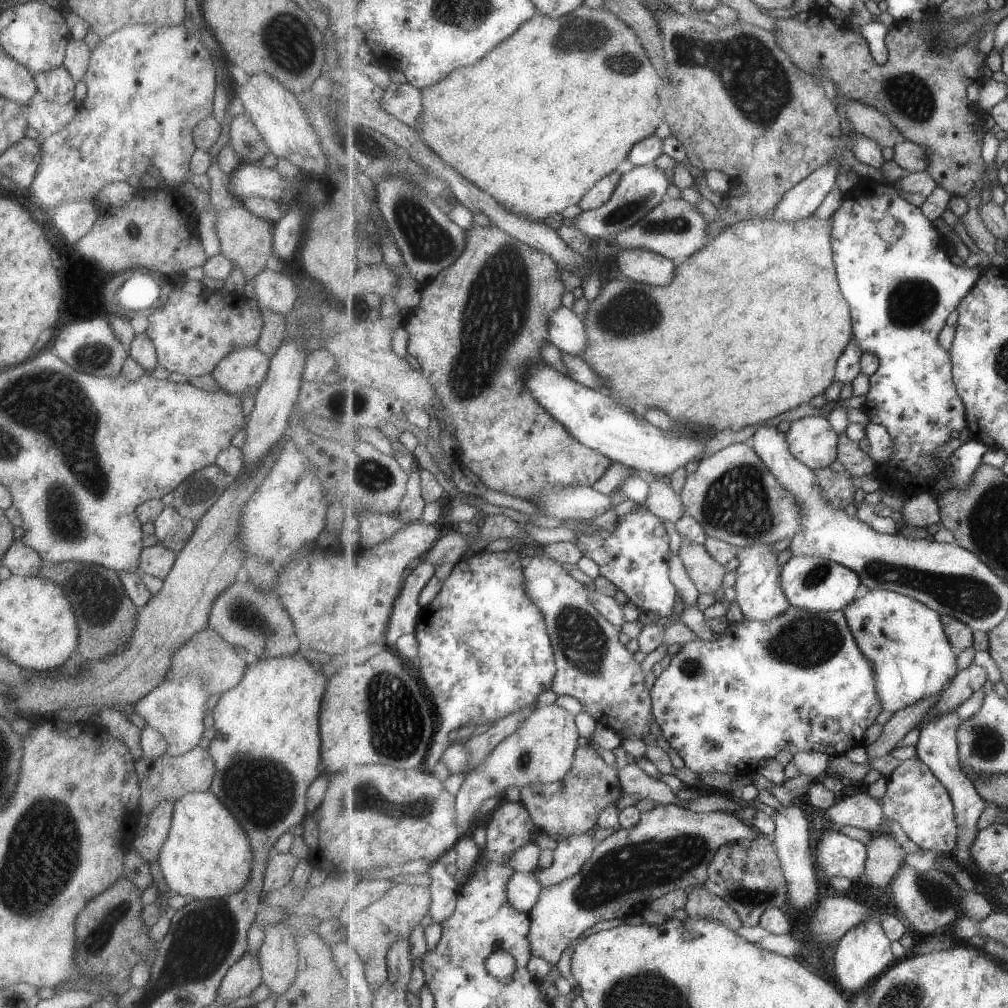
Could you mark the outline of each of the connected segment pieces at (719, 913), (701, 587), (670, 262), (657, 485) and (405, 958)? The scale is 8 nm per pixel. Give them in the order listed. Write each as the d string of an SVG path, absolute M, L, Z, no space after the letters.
M704 886L689 891L685 911L689 916L715 918L733 932L744 924L739 913L721 896L709 892Z
M682 538L679 558L699 593L714 594L723 588L725 565L715 560L705 545Z
M618 248L616 262L622 274L649 286L671 284L678 264L678 261L645 248Z
M654 480L651 482L649 498L645 502L655 516L675 524L689 511L685 508L682 496L679 496L669 483Z
M399 938L387 954L389 982L403 990L408 990L407 984L411 980L412 961L409 952L411 944L408 938Z

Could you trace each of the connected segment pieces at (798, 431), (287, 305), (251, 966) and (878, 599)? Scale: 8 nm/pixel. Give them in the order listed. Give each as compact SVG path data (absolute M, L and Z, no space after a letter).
M810 415L793 421L786 436L791 452L813 470L828 467L839 458L840 436L827 416Z
M266 267L252 279L257 308L288 319L298 295L295 284L284 273L273 272Z
M245 952L234 962L223 976L214 1004L222 1006L237 998L249 996L254 988L262 983L259 956L255 952Z
M869 589L845 611L859 648L873 664L877 694L884 711L895 714L921 698L939 694L959 674L959 653L945 632L943 615L920 600L889 590Z

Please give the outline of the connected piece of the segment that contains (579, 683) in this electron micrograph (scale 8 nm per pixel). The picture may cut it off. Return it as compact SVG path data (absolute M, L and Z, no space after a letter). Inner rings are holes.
M547 554L533 557L525 567L525 592L545 614L556 656L558 671L552 689L558 696L567 694L575 697L583 705L583 711L588 711L602 725L611 727L622 741L627 738L642 740L649 732L649 720L654 717L651 680L649 676L643 676L640 664L635 662L633 654L627 651L625 642L619 638L621 629L611 624L597 607L593 606L593 598L587 590L587 585L577 582L569 573L560 562Z

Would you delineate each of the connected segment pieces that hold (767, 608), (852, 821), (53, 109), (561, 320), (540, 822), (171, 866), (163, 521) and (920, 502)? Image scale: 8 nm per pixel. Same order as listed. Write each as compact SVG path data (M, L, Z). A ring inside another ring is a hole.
M755 542L751 546L746 546L740 550L737 556L740 565L736 568L736 583L734 584L737 594L737 603L741 613L745 619L761 620L761 622L769 622L781 614L787 612L792 604L783 590L781 584L781 564L779 564L779 556L775 552L773 546L769 544L761 544Z
M867 792L855 793L839 800L826 810L834 828L856 826L871 833L885 830L886 816L883 805Z
M37 93L24 107L24 115L28 126L38 132L38 139L47 138L75 118L78 105L79 103L74 99L64 105L52 103Z
M559 306L549 316L549 338L563 352L579 356L589 348L588 331L583 319L571 308Z
M590 744L578 746L571 772L563 780L547 784L527 784L521 802L528 808L537 831L551 836L575 837L598 825L601 812L624 795L615 765L609 765Z
M210 791L187 792L172 803L169 834L157 862L169 894L211 900L237 894L249 880L253 850L233 814Z
M170 505L163 507L152 523L158 542L174 553L178 553L185 546L196 525L184 516L179 516L177 510Z
M929 492L915 493L907 500L903 507L902 524L897 535L905 528L929 528L936 524L941 525L942 516L938 498Z

